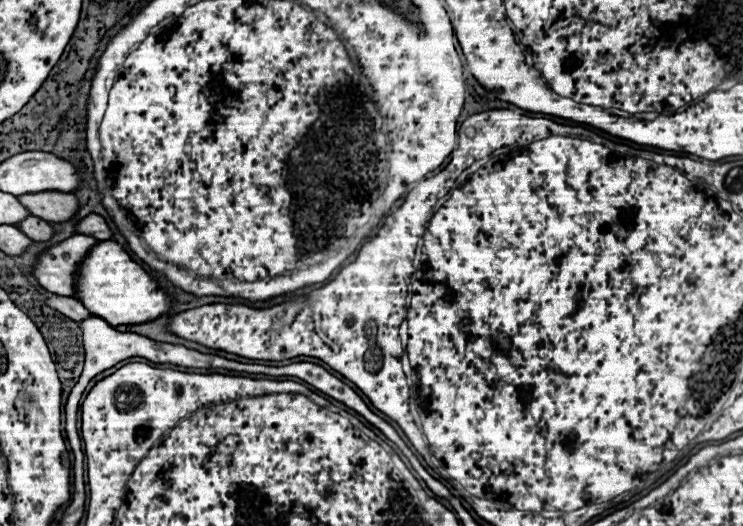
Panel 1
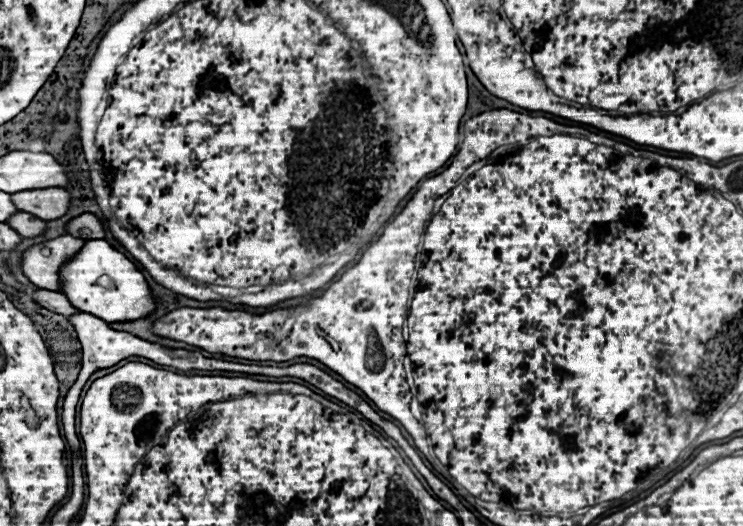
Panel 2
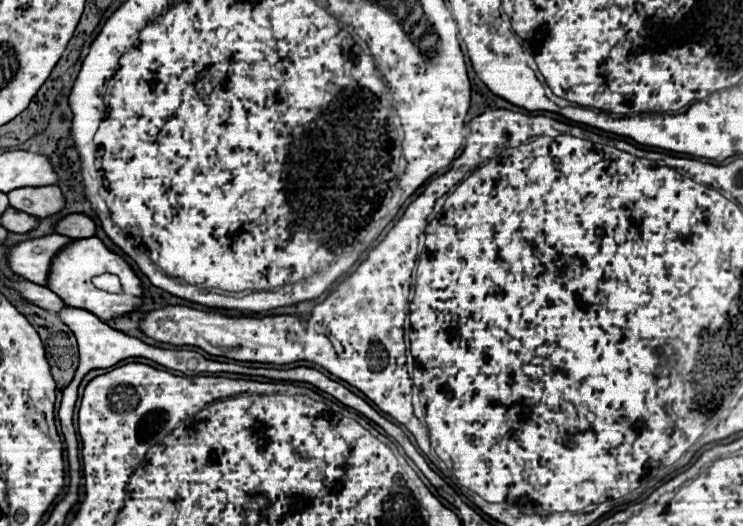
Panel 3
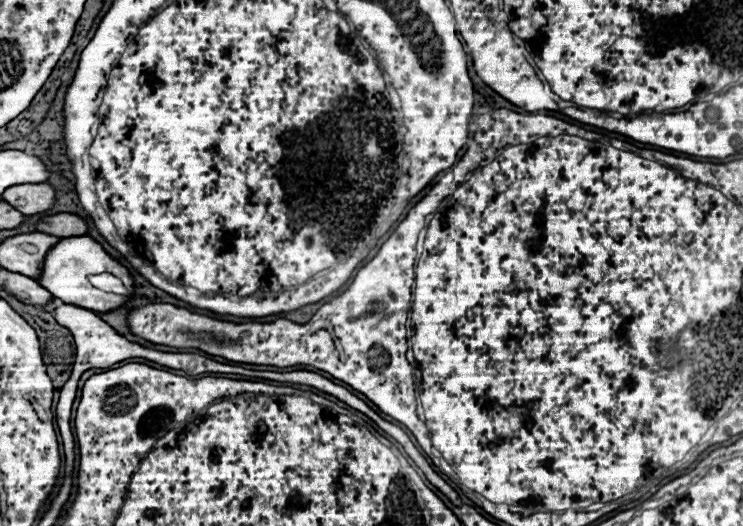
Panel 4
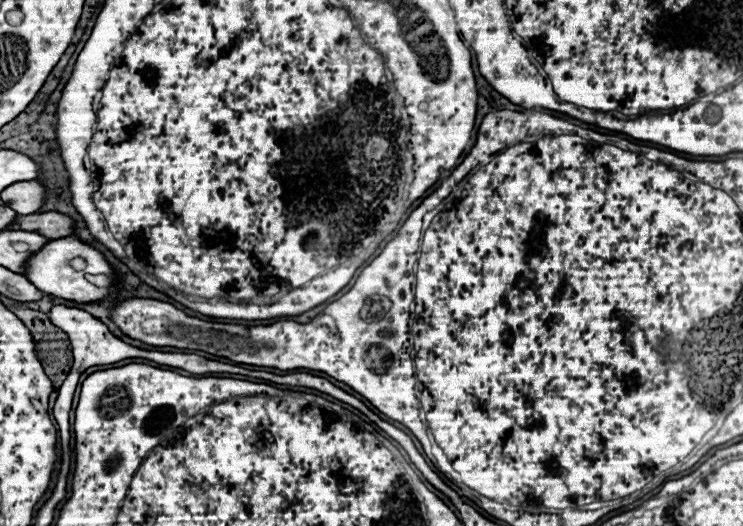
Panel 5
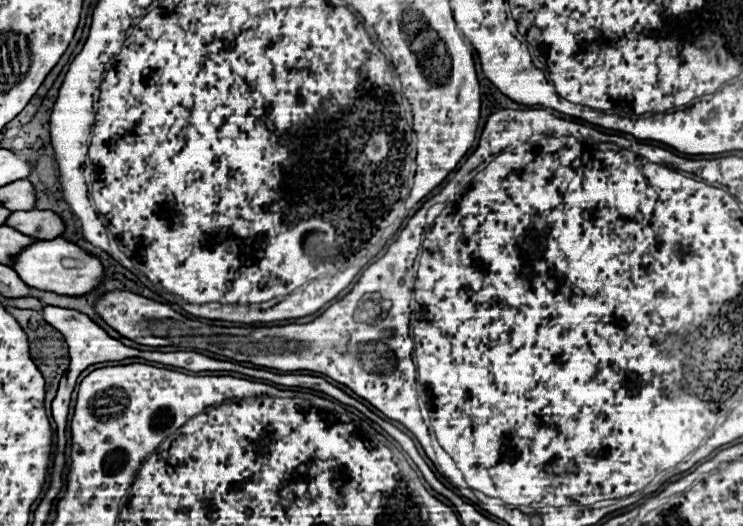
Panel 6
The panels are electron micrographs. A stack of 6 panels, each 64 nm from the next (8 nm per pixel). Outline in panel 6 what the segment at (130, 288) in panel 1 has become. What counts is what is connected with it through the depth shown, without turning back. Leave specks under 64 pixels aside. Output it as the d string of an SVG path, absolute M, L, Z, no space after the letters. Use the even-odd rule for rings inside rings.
M64 238L32 242L30 246L22 248L12 258L12 268L24 282L28 282L28 286L64 294L64 296L82 296L82 294L92 292L98 286L96 278L100 278L104 274L104 268L98 258L90 256L88 252L84 252L82 248L78 248L76 244L72 244Z

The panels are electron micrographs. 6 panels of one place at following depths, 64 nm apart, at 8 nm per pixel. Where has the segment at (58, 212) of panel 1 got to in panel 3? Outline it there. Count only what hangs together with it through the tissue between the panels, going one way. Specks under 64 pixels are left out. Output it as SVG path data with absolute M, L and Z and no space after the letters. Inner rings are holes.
M24 186L20 190L12 190L8 200L12 208L38 218L52 216L64 206L64 196L58 186Z

